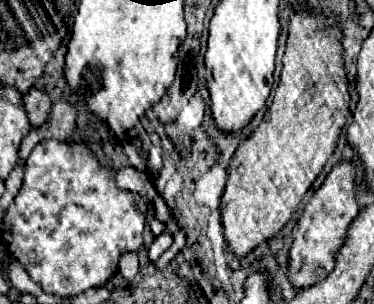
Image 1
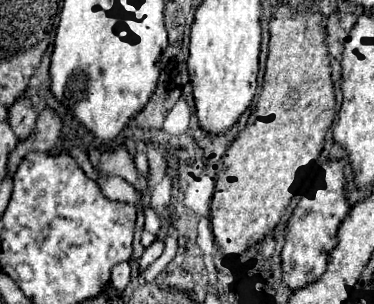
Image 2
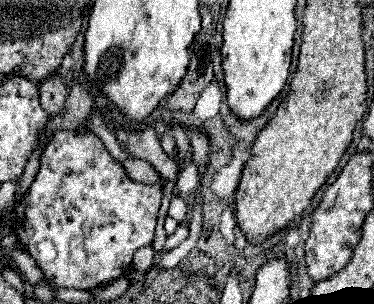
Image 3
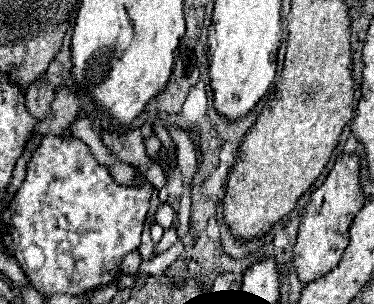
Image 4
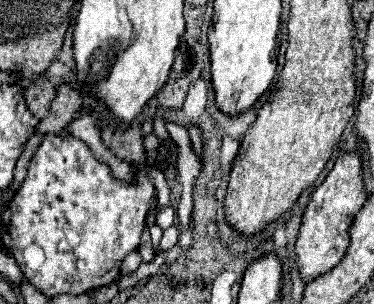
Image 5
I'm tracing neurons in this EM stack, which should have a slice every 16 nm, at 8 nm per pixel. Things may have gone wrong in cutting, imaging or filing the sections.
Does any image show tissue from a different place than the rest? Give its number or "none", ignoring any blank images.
none

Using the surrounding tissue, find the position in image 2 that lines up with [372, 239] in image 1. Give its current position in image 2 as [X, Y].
[362, 239]

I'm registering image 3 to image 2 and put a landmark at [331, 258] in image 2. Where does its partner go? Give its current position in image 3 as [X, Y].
[353, 252]

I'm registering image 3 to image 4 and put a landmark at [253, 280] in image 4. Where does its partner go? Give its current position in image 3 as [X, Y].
[266, 276]

